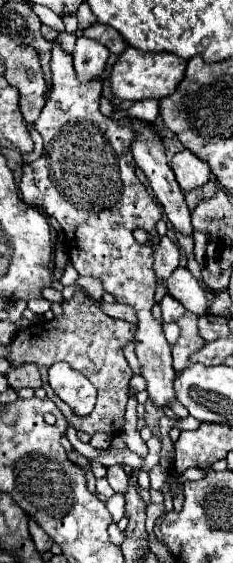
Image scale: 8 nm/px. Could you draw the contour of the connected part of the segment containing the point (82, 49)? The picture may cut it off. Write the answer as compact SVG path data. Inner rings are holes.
M80 36L76 40L76 48L72 56L74 56L74 68L78 72L78 78L86 82L102 74L108 60L108 48L98 40Z

